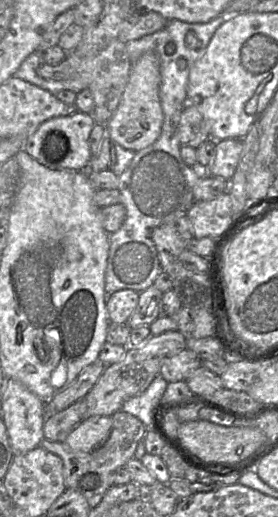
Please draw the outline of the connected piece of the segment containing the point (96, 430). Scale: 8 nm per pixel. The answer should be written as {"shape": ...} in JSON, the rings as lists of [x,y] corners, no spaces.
{"shape":[[[94,415],[79,422],[64,438],[74,451],[91,452],[102,446],[112,428],[111,416]]]}

